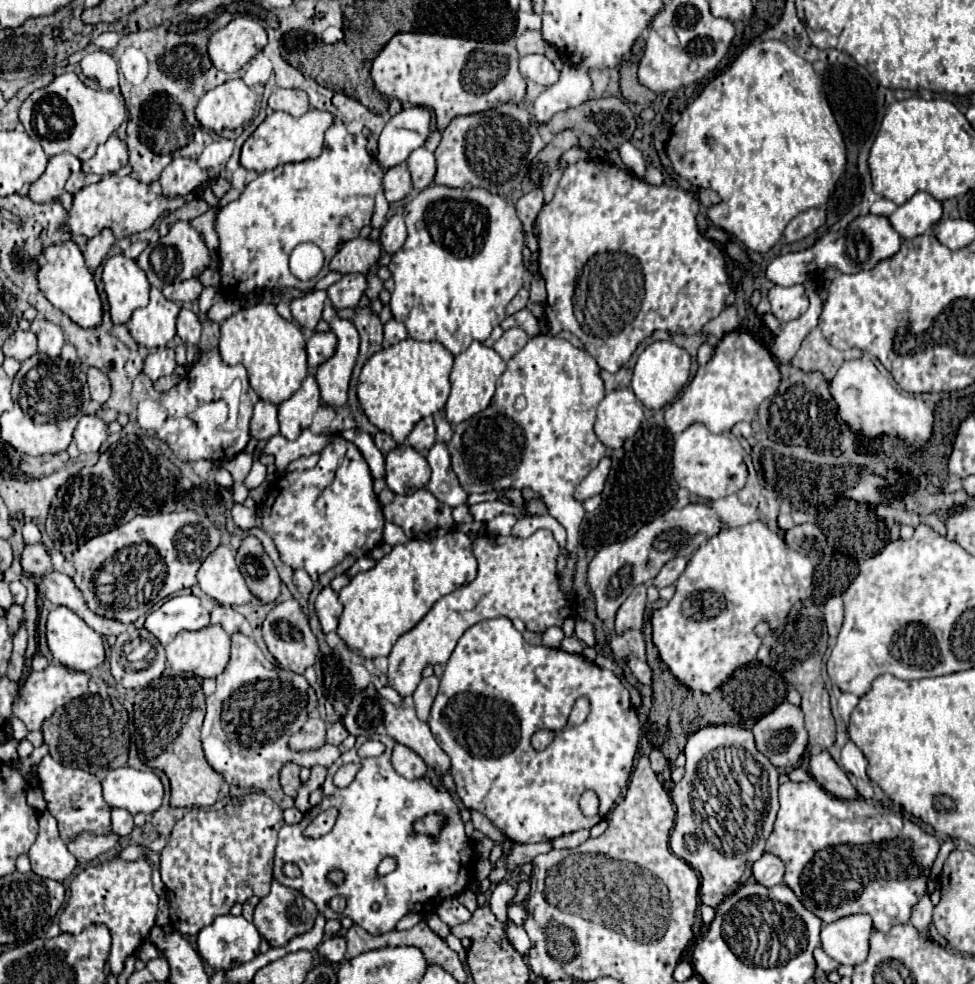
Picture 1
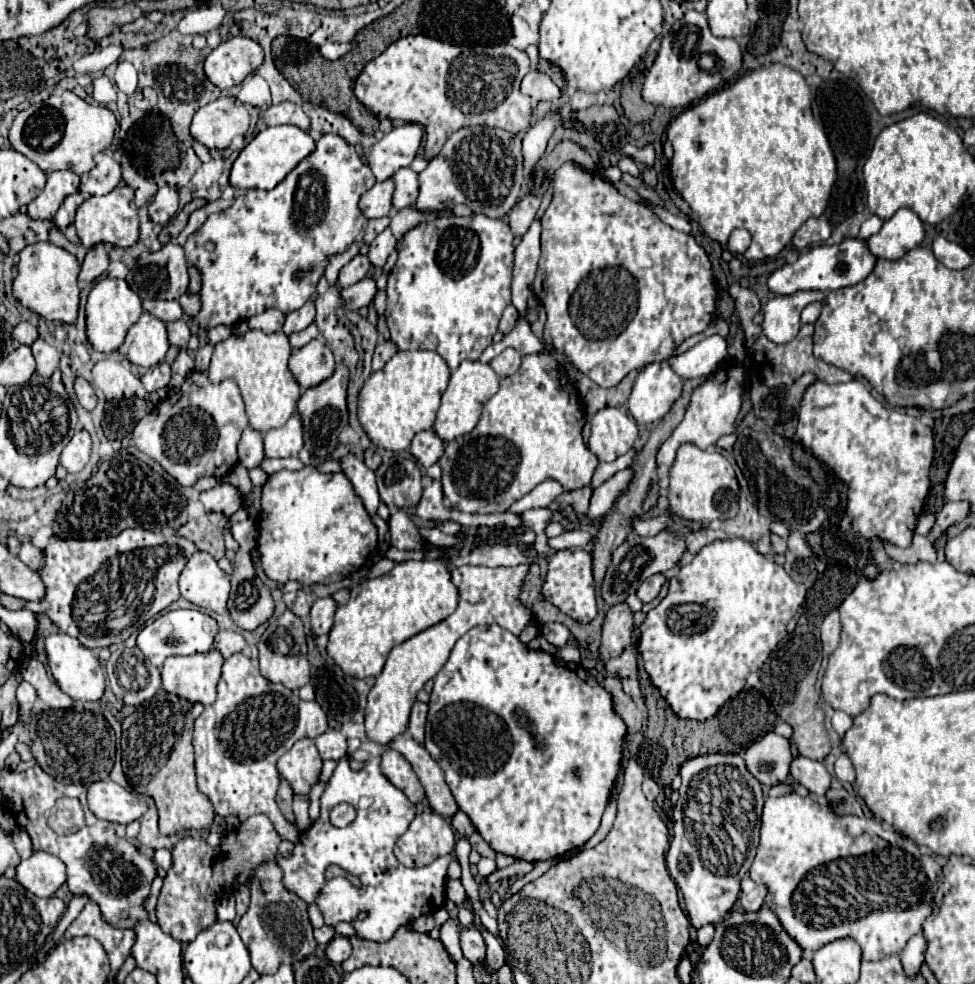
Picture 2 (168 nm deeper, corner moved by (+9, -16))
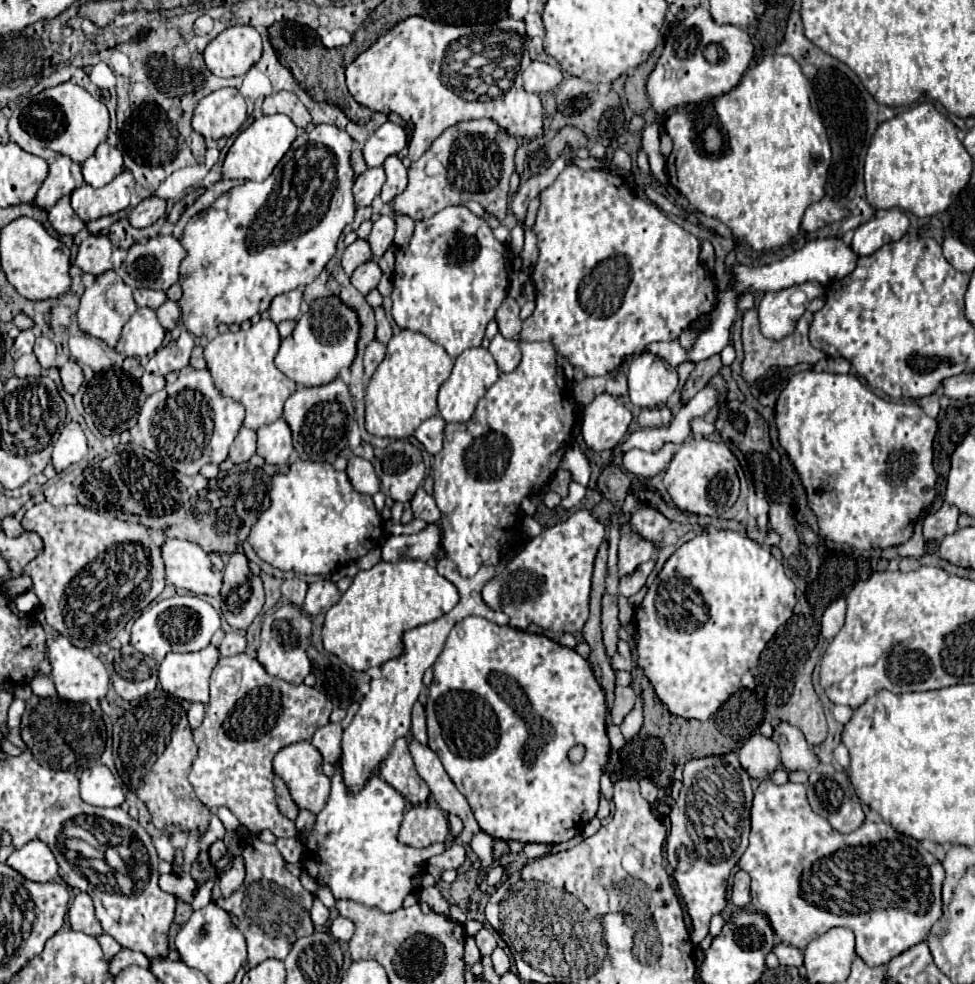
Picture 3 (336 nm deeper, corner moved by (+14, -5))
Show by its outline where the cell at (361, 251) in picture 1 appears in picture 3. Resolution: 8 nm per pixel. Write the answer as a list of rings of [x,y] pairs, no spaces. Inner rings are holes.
[[[356,239],[352,245],[346,247],[346,251],[344,251],[344,255],[342,255],[342,269],[344,269],[344,273],[346,273],[346,275],[352,275],[352,271],[354,271],[358,265],[370,261],[370,257],[372,257],[372,251],[370,251],[368,241]]]

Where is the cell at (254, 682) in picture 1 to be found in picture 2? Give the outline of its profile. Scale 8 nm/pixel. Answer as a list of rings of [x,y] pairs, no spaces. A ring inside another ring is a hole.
[[[235,654],[223,664],[215,704],[207,706],[195,720],[197,788],[211,800],[217,816],[237,816],[239,822],[245,822],[253,814],[267,814],[279,836],[295,844],[299,830],[283,818],[275,804],[281,780],[275,764],[297,740],[317,738],[327,728],[327,714],[317,702],[303,702],[283,684],[263,678],[259,666],[245,654]]]

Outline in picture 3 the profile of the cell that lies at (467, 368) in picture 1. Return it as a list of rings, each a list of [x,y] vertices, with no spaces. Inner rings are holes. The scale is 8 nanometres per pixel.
[[[470,347],[462,355],[458,355],[450,377],[442,383],[440,393],[438,393],[438,409],[440,409],[442,419],[446,423],[468,421],[476,409],[476,403],[482,399],[486,389],[496,383],[498,375],[500,375],[500,371],[496,367],[496,361],[484,347]]]

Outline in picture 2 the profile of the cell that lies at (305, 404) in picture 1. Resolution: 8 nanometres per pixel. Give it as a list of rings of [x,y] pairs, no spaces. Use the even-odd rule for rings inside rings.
[[[293,414],[285,426],[269,430],[265,436],[265,456],[267,458],[289,458],[297,456],[303,448],[303,428],[297,414]]]

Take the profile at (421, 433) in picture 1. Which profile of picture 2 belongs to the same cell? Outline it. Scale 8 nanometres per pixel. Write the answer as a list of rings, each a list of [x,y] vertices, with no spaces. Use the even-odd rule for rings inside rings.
[[[425,430],[425,432],[419,432],[415,438],[413,438],[413,444],[411,444],[411,454],[425,466],[433,466],[445,452],[445,442],[433,432],[433,430]]]

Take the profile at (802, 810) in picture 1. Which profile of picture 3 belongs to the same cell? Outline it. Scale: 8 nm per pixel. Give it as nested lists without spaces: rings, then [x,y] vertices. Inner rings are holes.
[[[762,781],[758,785],[750,811],[750,823],[750,845],[738,865],[752,877],[756,911],[764,911],[768,915],[782,943],[804,949],[828,929],[846,927],[856,935],[856,953],[870,967],[874,967],[888,963],[908,947],[924,941],[928,929],[942,915],[942,863],[922,849],[918,841],[896,833],[888,823],[864,821],[860,829],[848,835],[838,833],[824,817],[818,817],[818,813],[812,811],[806,797],[806,785],[790,781],[780,787],[772,781]]]

